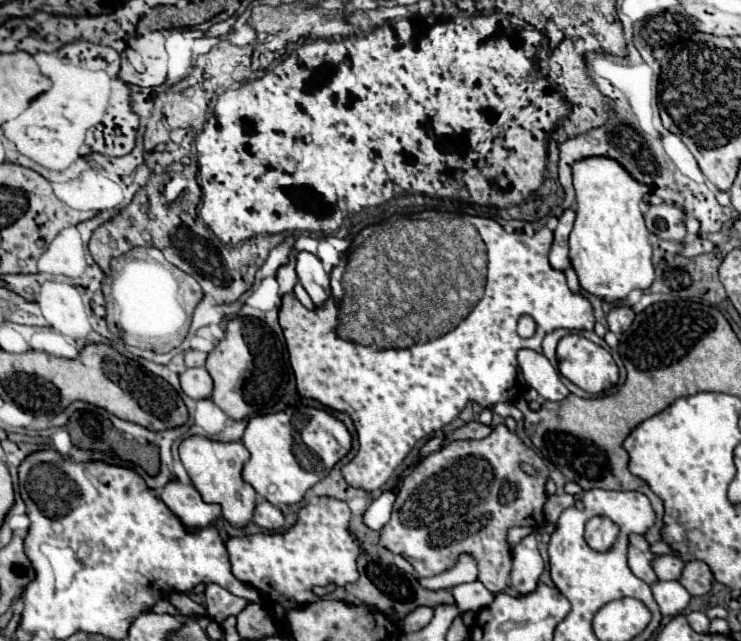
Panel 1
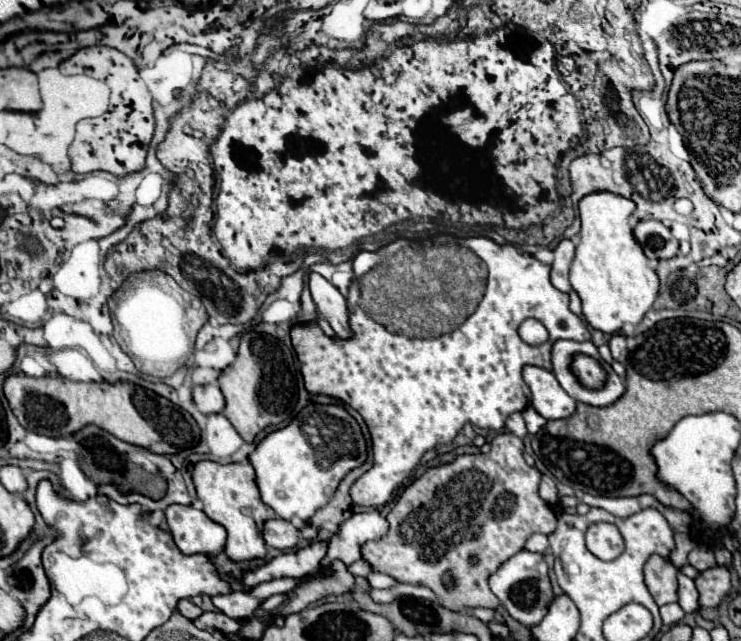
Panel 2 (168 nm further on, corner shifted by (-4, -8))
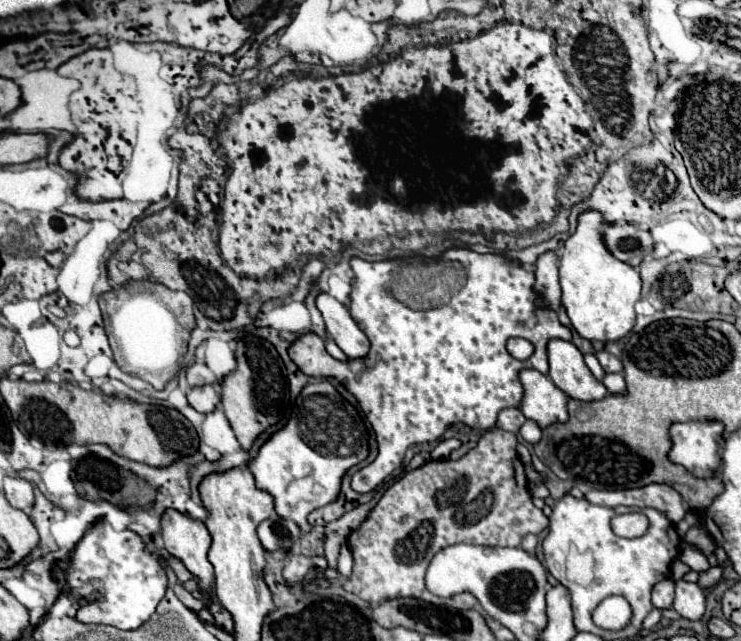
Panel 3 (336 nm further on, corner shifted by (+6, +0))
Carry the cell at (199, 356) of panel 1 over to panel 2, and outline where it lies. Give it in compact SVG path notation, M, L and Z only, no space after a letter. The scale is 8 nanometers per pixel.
M193 369L193 383L195 385L209 385L209 383L217 383L219 379L219 371L215 369Z

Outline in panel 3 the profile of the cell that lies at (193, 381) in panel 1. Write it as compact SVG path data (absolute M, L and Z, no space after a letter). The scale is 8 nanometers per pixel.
M215 385L191 387L187 391L187 399L189 399L189 405L193 409L197 409L199 413L209 413L209 411L213 411L217 407L219 393L217 393L217 387Z

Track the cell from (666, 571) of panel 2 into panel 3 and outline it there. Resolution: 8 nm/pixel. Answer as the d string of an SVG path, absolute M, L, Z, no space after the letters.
M663 579L661 583L655 583L653 585L653 591L651 591L651 599L653 599L653 605L659 607L659 609L669 609L673 605L673 595L675 595L675 583L673 579Z

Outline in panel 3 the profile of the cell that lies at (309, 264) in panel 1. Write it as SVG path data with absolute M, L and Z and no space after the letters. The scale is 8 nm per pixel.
M319 293L315 303L325 319L327 333L335 339L339 349L351 359L365 357L369 351L369 341L353 321L349 309L329 293Z

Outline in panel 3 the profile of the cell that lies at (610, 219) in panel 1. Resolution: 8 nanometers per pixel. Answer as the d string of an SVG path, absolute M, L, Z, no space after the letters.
M583 211L577 219L577 231L565 241L561 255L559 281L563 305L575 331L589 341L617 341L635 325L635 303L641 297L641 275L629 263L621 263L607 247L601 227L605 219L599 211Z

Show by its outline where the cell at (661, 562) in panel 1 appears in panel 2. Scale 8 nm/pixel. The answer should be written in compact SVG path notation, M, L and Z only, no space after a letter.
M679 573L679 605L685 613L693 613L699 609L699 593L693 579Z

